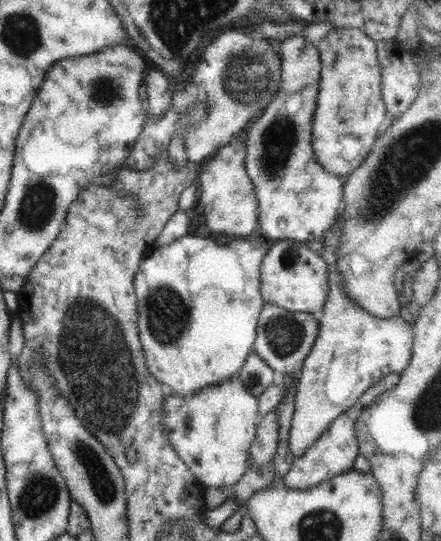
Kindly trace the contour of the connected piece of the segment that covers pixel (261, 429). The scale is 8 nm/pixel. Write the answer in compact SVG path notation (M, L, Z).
M275 407L274 411L270 411L260 420L256 429L255 439L250 447L250 459L248 460L248 469L246 471L253 466L259 467L272 463L271 459L273 459L273 455L277 451L279 441L279 425L276 411Z

